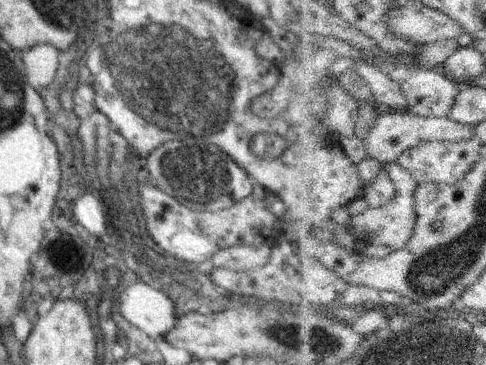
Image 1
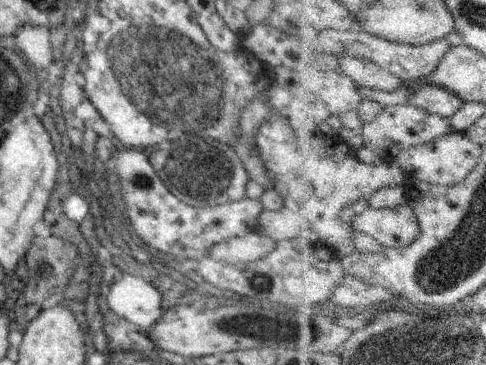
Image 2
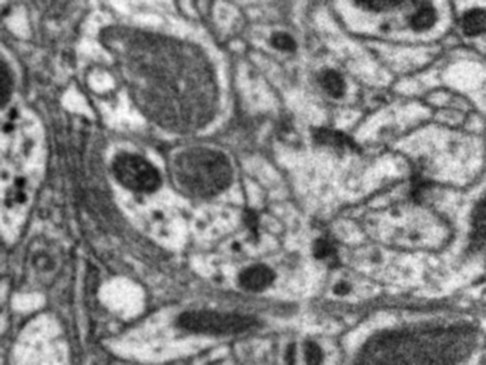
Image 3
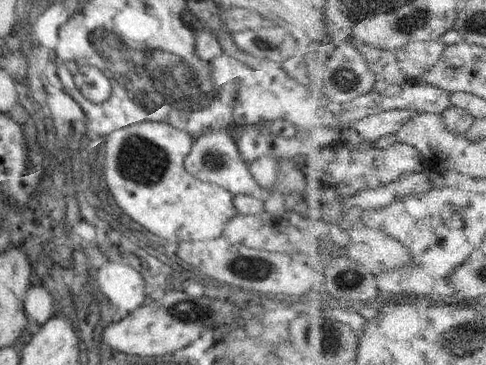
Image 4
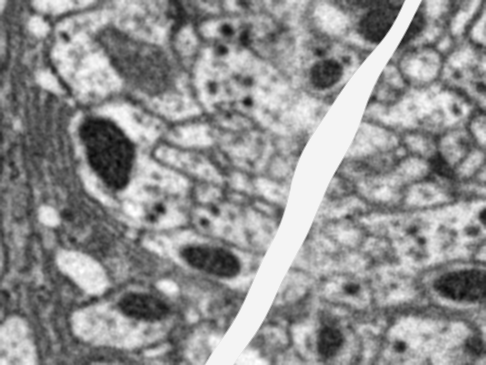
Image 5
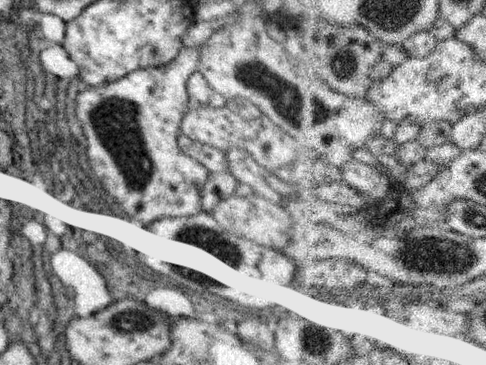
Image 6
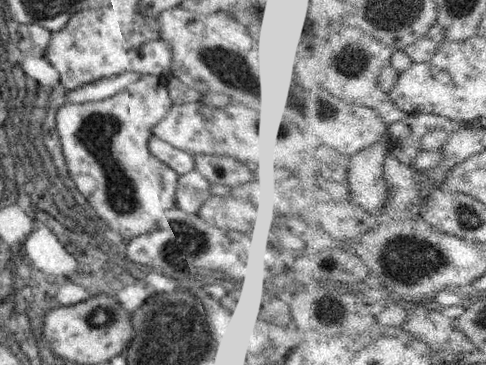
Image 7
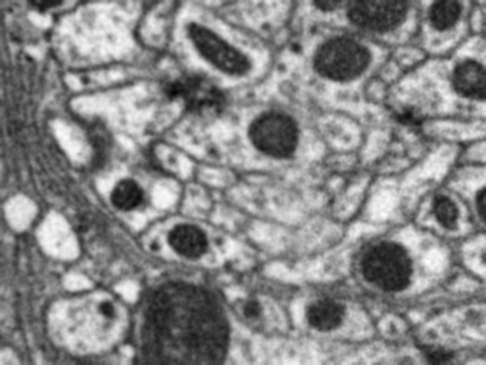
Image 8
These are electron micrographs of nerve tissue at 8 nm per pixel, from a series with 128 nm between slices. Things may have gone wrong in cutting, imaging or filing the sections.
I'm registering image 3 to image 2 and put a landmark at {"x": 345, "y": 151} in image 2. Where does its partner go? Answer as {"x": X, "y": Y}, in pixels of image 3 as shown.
{"x": 347, "y": 148}

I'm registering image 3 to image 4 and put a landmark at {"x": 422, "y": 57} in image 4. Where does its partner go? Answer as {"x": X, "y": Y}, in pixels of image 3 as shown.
{"x": 414, "y": 61}

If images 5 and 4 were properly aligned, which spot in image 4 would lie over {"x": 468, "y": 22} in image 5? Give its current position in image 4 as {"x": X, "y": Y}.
{"x": 469, "y": 18}

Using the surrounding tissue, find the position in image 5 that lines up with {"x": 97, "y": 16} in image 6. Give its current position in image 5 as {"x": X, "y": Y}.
{"x": 79, "y": 17}

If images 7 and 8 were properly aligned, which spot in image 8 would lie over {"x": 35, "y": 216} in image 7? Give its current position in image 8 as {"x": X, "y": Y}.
{"x": 50, "y": 210}

